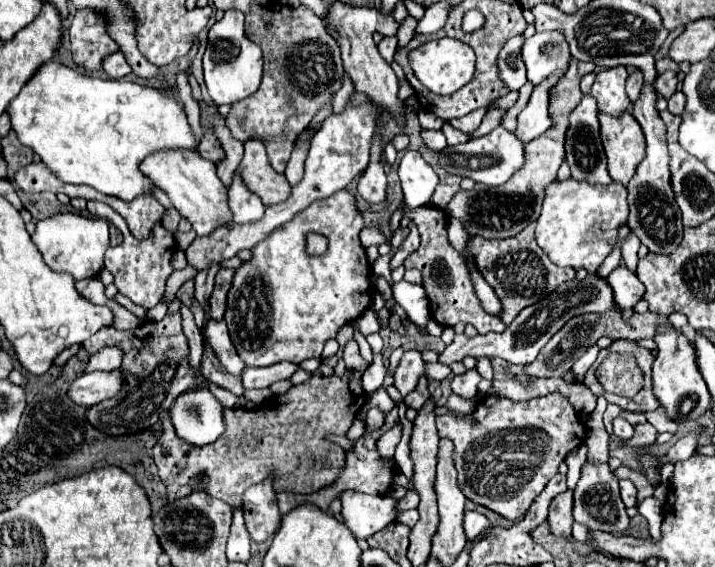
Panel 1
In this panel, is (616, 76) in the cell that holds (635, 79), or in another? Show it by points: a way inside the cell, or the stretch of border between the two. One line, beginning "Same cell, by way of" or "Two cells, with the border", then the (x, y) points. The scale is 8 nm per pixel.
Two cells, with the border (628, 75), (628, 79), (626, 82), (626, 92), (629, 94), (629, 99), (632, 102)

